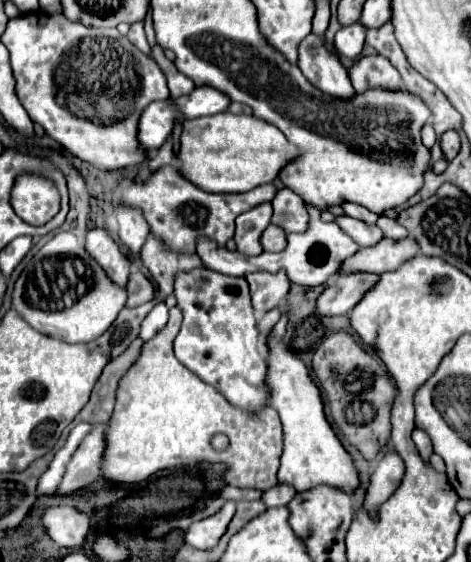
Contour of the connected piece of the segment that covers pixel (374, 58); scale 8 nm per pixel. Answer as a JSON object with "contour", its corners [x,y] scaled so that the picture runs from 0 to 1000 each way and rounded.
{"contour":[[[777,98],[752,109],[739,123],[747,155],[756,162],[777,162],[777,155],[849,155],[849,130],[811,98]]]}

